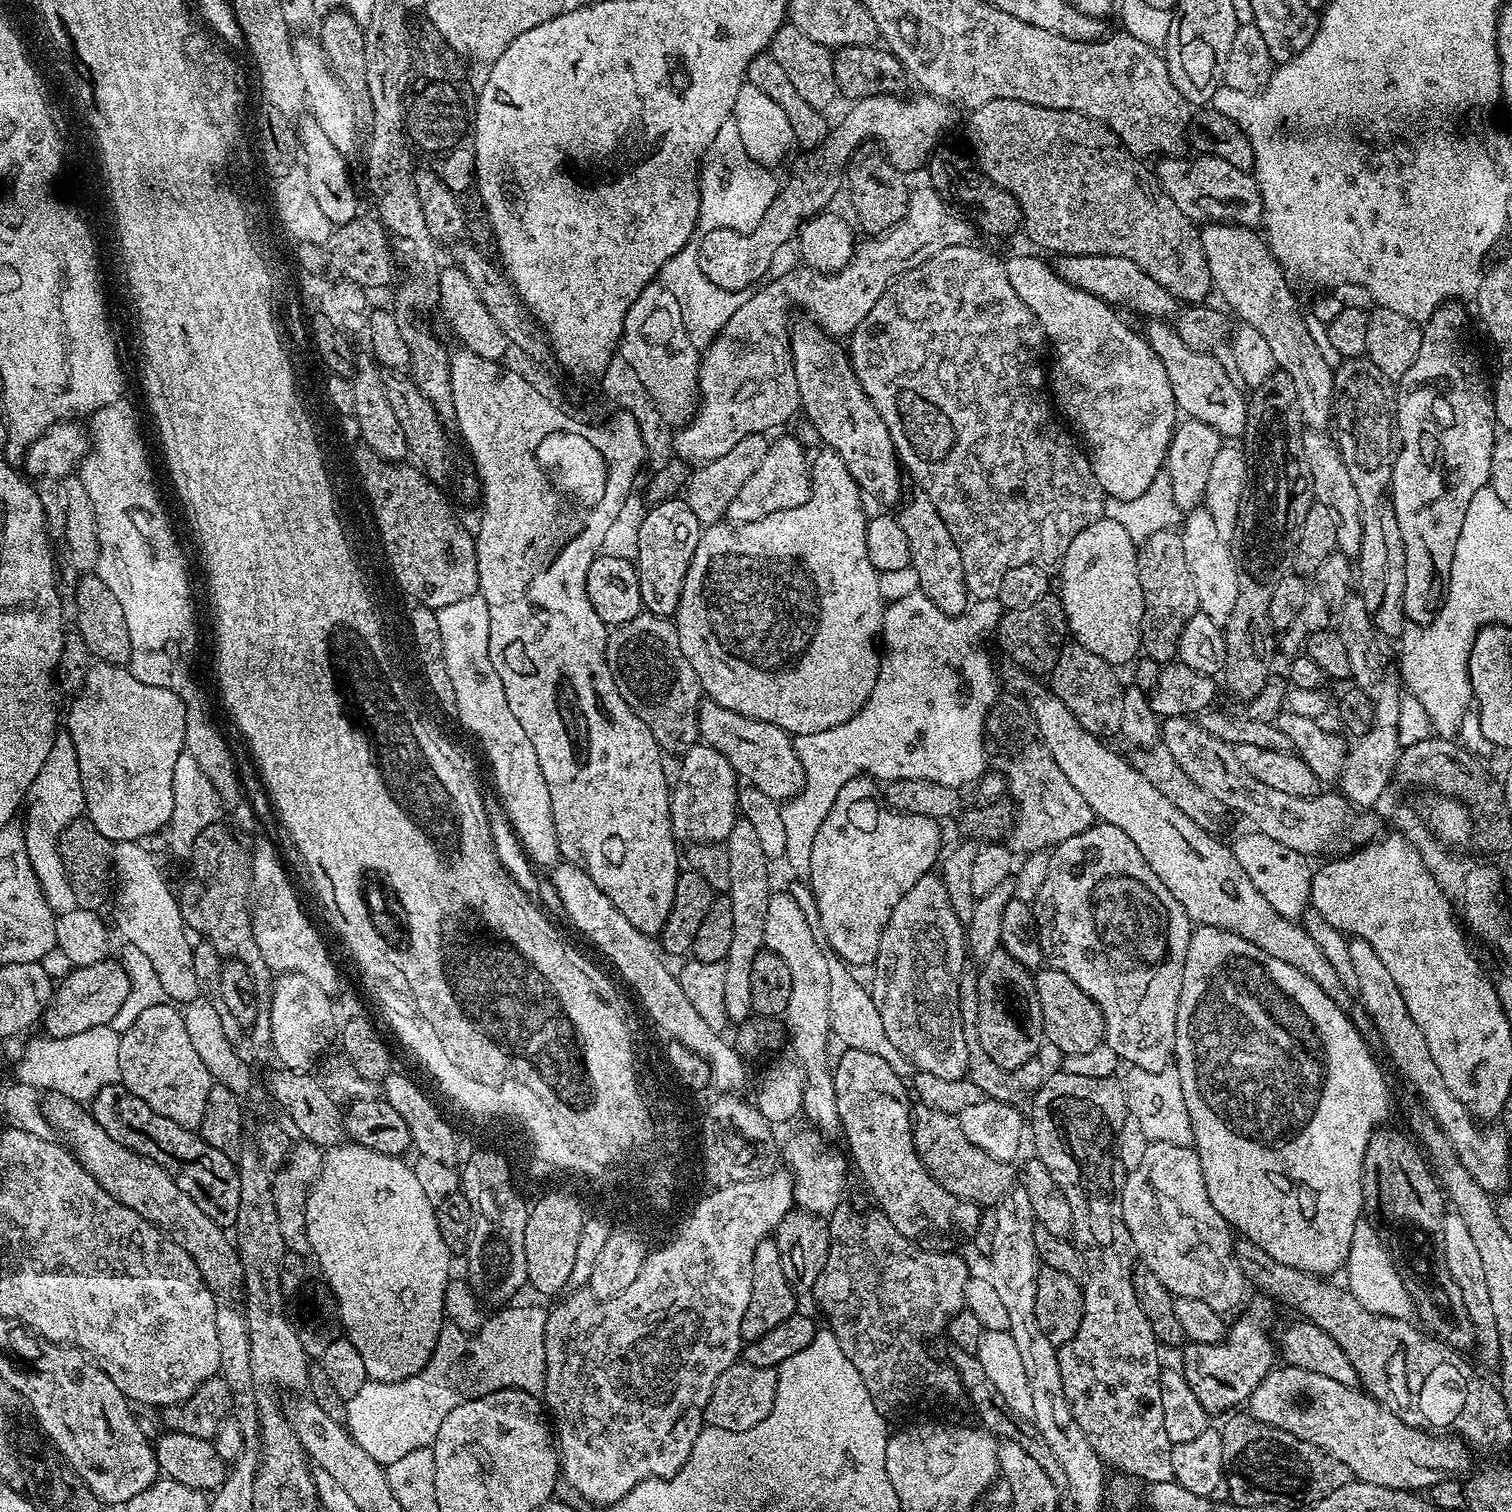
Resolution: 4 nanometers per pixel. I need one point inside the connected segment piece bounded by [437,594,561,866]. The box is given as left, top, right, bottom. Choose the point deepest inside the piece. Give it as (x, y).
(485, 714)

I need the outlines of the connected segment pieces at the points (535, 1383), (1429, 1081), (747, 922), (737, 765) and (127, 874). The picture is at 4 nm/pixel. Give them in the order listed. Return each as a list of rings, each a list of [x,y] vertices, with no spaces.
[[[508,1306],[500,1312],[492,1321],[488,1320],[475,1334],[470,1334],[464,1331],[456,1324],[451,1322],[445,1323],[440,1329],[440,1337],[436,1343],[435,1350],[432,1351],[432,1357],[426,1362],[426,1366],[418,1374],[414,1374],[405,1380],[396,1380],[392,1384],[383,1384],[377,1380],[369,1380],[366,1386],[362,1386],[362,1390],[358,1390],[358,1394],[354,1394],[354,1398],[347,1400],[348,1404],[348,1421],[346,1429],[349,1435],[356,1440],[358,1446],[362,1446],[375,1462],[387,1466],[397,1462],[400,1458],[410,1454],[411,1451],[419,1448],[429,1447],[435,1440],[438,1434],[438,1426],[442,1426],[442,1422],[446,1422],[446,1414],[450,1414],[450,1410],[454,1410],[454,1406],[458,1406],[462,1402],[472,1401],[479,1396],[485,1396],[491,1392],[497,1392],[506,1387],[520,1388],[524,1392],[540,1394],[544,1391],[544,1375],[546,1374],[546,1346],[544,1345],[544,1327],[548,1321],[548,1312],[540,1308],[512,1308],[516,1306]]]
[[[1359,938],[1348,941],[1350,966],[1354,970],[1354,987],[1360,991],[1360,1000],[1368,1010],[1369,1016],[1380,1031],[1380,1040],[1388,1051],[1388,1056],[1400,1067],[1400,1072],[1412,1083],[1412,1088],[1424,1099],[1423,1107],[1443,1128],[1456,1157],[1470,1170],[1474,1182],[1482,1186],[1490,1194],[1500,1194],[1509,1187],[1508,1184],[1508,1140],[1509,1133],[1503,1127],[1488,1128],[1483,1132],[1471,1112],[1450,1094],[1446,1082],[1442,1082],[1442,1073],[1434,1066],[1434,1058],[1430,1055],[1430,1046],[1426,1046],[1426,1038],[1422,1030],[1418,1030],[1418,1022],[1410,1018],[1410,1010],[1406,1010],[1406,1002],[1402,1002],[1402,990],[1398,990],[1390,970],[1382,963],[1382,958],[1374,954],[1374,946]]]
[[[744,817],[736,820],[724,842],[724,847],[730,861],[730,890],[726,894],[726,899],[730,902],[733,915],[733,941],[730,942],[730,951],[723,963],[726,970],[724,999],[729,1019],[733,1023],[741,1024],[745,1023],[753,1013],[750,971],[753,970],[754,958],[765,947],[763,934],[772,895],[769,868],[771,865],[754,825]]]
[[[707,698],[701,699],[700,708],[696,711],[696,721],[700,731],[700,740],[716,750],[718,754],[722,754],[722,757],[737,772],[741,781],[762,790],[762,794],[766,794],[771,800],[787,802],[795,798],[804,789],[804,771],[802,764],[798,762],[793,737],[778,726],[774,726],[770,722],[746,718],[734,710],[726,710],[726,706],[718,706],[718,702]]]
[[[117,841],[112,848],[113,875],[117,886],[112,900],[114,922],[127,945],[147,956],[165,997],[173,1003],[192,1002],[202,989],[194,972],[192,942],[186,935],[180,903],[150,851],[139,841]]]

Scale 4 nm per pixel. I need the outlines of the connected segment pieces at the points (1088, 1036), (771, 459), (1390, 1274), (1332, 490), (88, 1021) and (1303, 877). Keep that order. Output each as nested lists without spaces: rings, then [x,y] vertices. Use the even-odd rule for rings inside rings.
[[[1041,967],[1035,973],[1038,1000],[1042,1002],[1044,1035],[1064,1056],[1084,1054],[1104,1040],[1104,1014],[1096,1002],[1085,994],[1062,970]]]
[[[780,436],[773,439],[766,450],[766,458],[759,464],[738,496],[731,502],[727,519],[734,524],[754,522],[758,518],[766,518],[766,514],[774,514],[782,510],[794,510],[794,506],[802,506],[812,497],[812,473],[810,456],[792,436]]]
[[[1367,1222],[1356,1225],[1350,1254],[1346,1261],[1347,1287],[1355,1300],[1362,1306],[1366,1306],[1366,1310],[1379,1316],[1393,1316],[1399,1320],[1408,1320],[1411,1317],[1412,1308],[1414,1312],[1414,1297],[1382,1236],[1381,1240],[1379,1234]]]
[[[1310,430],[1303,435],[1304,461],[1310,468],[1313,499],[1317,504],[1328,506],[1333,515],[1337,551],[1349,558],[1355,558],[1360,553],[1362,538],[1358,490],[1350,479],[1339,447],[1324,435],[1326,434],[1318,430]]]
[[[105,958],[93,965],[73,967],[69,975],[55,985],[52,1000],[42,1017],[43,1031],[54,1038],[66,1038],[82,1030],[111,1025],[129,990],[127,972],[119,959]]]
[[[1247,830],[1230,847],[1242,870],[1258,886],[1258,894],[1274,906],[1278,914],[1289,918],[1300,918],[1309,907],[1312,894],[1313,869],[1308,868],[1309,857],[1303,856],[1298,850],[1290,850],[1290,846],[1282,846],[1282,842],[1274,842],[1274,838],[1266,838],[1266,834],[1255,830]]]

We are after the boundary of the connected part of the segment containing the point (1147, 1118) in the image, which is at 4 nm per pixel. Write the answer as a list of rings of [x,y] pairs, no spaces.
[[[1169,1066],[1161,1072],[1151,1072],[1141,1068],[1129,1067],[1128,1077],[1123,1077],[1124,1094],[1128,1098],[1130,1114],[1138,1118],[1142,1131],[1149,1142],[1170,1142],[1174,1146],[1193,1147],[1192,1123],[1186,1110],[1186,1102],[1182,1098],[1182,1082],[1179,1071]]]

